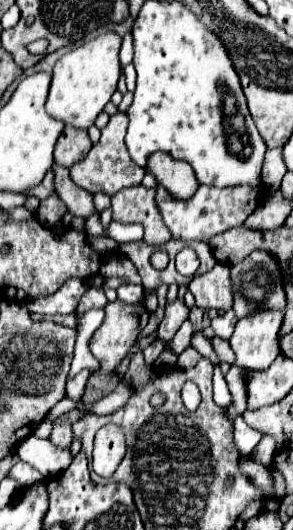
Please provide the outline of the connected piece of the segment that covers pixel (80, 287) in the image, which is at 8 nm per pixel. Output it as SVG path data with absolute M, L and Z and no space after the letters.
M69 279L65 287L61 287L57 293L27 301L27 309L39 315L65 315L65 313L75 313L75 307L81 299L81 295L87 291L89 281L81 279Z

